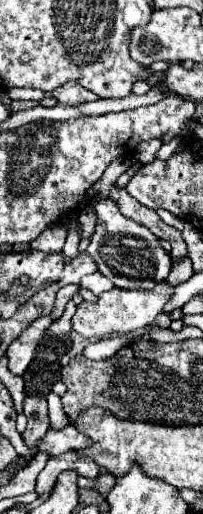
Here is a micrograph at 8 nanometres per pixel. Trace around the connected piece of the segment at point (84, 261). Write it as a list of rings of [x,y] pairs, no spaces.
[[[87,253],[83,255],[77,255],[69,265],[65,265],[65,271],[63,271],[63,277],[61,277],[61,285],[67,285],[67,283],[79,283],[83,277],[91,275],[97,271],[97,265],[91,261],[91,257]]]

